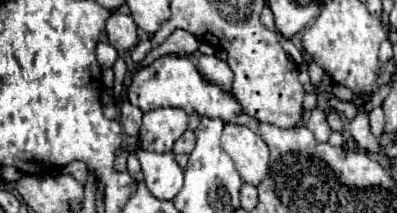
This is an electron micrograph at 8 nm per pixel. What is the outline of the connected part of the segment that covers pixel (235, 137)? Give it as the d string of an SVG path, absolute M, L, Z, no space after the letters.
M225 125L221 147L235 163L241 179L259 185L269 169L269 149L265 141L245 125Z

